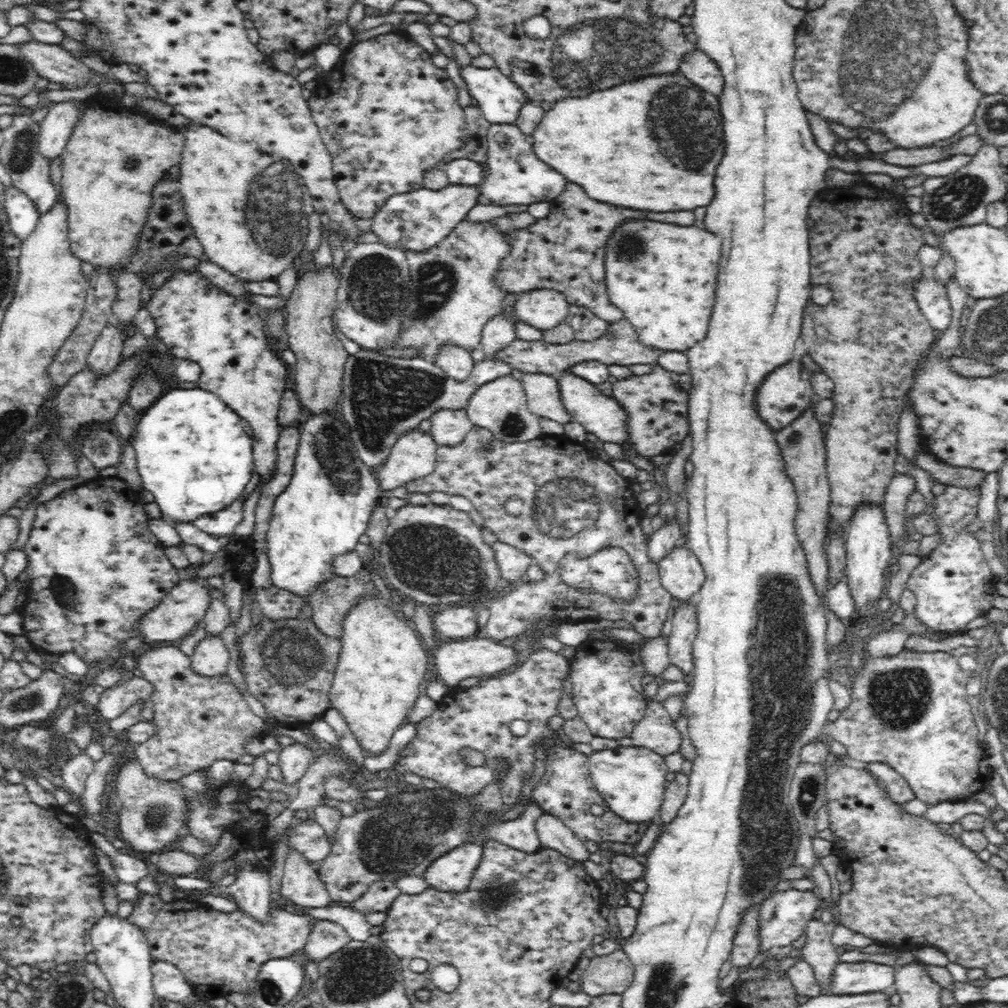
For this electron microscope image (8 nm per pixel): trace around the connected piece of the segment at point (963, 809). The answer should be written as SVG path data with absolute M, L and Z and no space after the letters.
M971 798L936 803L923 813L924 816L928 817L934 823L943 823L947 827L954 824L954 822L959 822L961 818L969 814L980 814L984 816L984 826L986 826L988 818L990 820L996 820L996 822L1006 818L1006 811L1000 807L988 812L988 808L984 804L980 804Z

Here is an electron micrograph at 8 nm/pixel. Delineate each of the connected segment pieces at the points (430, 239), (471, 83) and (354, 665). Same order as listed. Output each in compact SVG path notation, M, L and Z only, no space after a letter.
M448 185L442 190L422 187L412 192L395 194L370 218L370 232L374 232L382 242L395 242L407 250L428 250L444 240L466 218L470 209L478 204L478 194L480 191L476 185Z
M460 66L469 94L476 98L484 119L490 124L515 124L520 109L530 99L527 94L496 66Z
M374 596L352 606L344 617L339 641L341 650L329 699L362 750L380 755L388 749L394 732L407 723L406 716L420 696L424 676L431 676L428 654L416 632Z

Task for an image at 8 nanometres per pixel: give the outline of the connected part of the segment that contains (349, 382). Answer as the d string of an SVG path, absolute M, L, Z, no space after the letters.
M360 349L355 354L349 354L343 368L342 394L339 407L343 420L348 424L351 441L360 460L376 469L385 464L390 454L390 448L396 444L397 438L402 434L416 429L422 420L430 419L439 409L466 409L471 393L490 379L506 376L513 368L503 360L483 359L478 361L469 378L462 382L455 382L446 375L437 363L427 363L422 358L397 359L384 354L379 354L368 349Z

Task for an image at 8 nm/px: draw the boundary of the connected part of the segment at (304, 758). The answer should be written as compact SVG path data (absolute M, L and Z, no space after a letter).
M295 743L292 746L283 748L279 754L277 765L282 772L282 786L296 786L297 782L306 774L310 766L309 760L313 758L316 746L304 746L304 744Z

